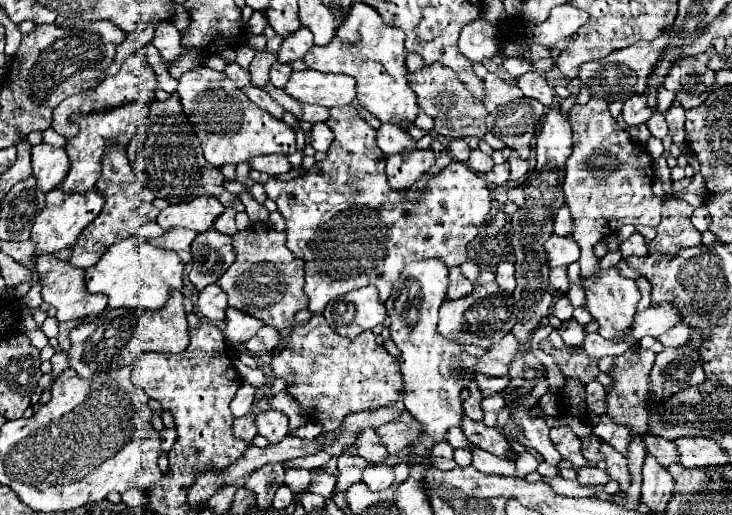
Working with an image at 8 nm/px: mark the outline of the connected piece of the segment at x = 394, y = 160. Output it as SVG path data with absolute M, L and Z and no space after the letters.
M411 151L407 155L387 157L387 181L391 189L409 189L431 165L435 163L433 151Z

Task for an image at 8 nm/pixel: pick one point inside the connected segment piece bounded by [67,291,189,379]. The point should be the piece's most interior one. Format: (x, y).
(124, 334)

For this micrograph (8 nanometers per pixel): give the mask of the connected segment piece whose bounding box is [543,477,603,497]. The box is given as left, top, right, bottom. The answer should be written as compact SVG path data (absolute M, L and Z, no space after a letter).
M543 477L543 483L547 483L553 489L553 493L561 497L587 497L603 489L603 487L581 487L577 481L567 481L563 477Z

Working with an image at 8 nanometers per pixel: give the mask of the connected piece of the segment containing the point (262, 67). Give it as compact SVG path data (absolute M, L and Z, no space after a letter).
M259 51L255 55L255 59L251 61L249 65L249 73L251 73L251 85L253 87L261 87L265 89L265 85L269 83L269 69L275 61L275 53L265 53L265 51Z

